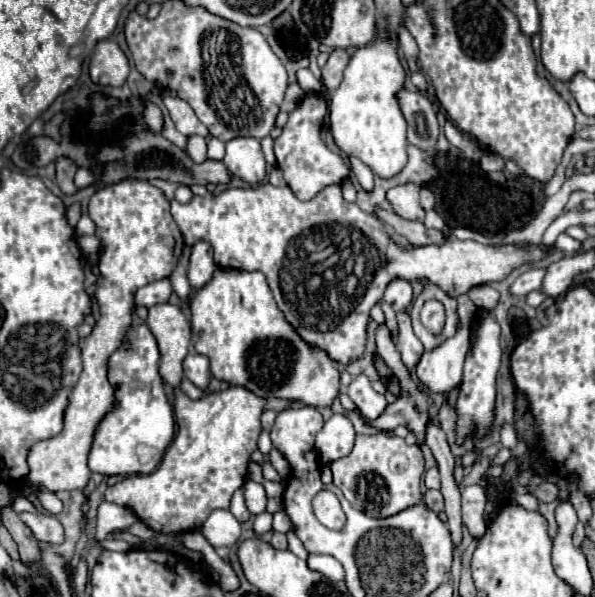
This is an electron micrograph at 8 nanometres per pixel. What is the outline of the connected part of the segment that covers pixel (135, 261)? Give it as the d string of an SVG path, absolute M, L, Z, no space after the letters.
M123 180L119 184L97 190L95 196L89 200L89 216L97 224L95 236L103 244L101 256L99 256L101 276L99 276L97 292L95 292L101 318L95 322L93 334L87 338L81 338L81 342L79 342L81 356L83 356L83 372L81 372L81 378L69 396L69 406L65 410L63 430L53 438L35 442L27 454L29 474L25 476L25 482L29 482L31 486L45 486L51 492L85 488L85 484L91 476L91 470L87 468L87 454L89 454L89 446L93 440L93 430L97 428L97 422L113 408L113 386L107 380L105 366L107 366L107 358L111 356L111 352L115 352L121 346L121 338L125 336L125 330L131 324L131 314L135 310L133 294L137 288L141 288L149 282L169 278L171 272L175 270L175 266L181 258L183 246L185 246L185 240L169 214L169 200L163 196L163 192L159 188L155 188L143 180Z

